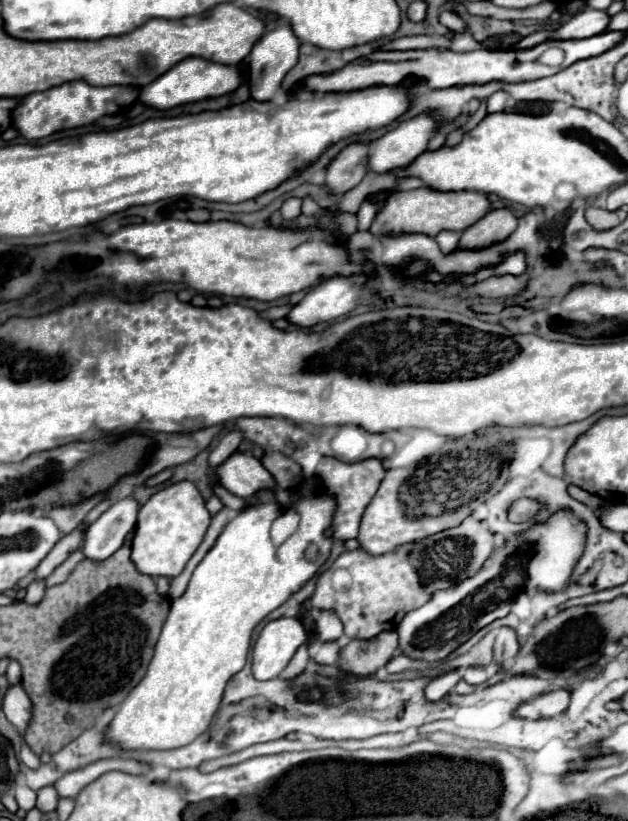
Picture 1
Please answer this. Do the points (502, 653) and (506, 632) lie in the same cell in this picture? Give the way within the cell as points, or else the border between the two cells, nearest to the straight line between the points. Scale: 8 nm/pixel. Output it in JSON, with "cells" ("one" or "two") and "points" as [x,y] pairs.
{"cells":"one","points":[[498,645]]}

